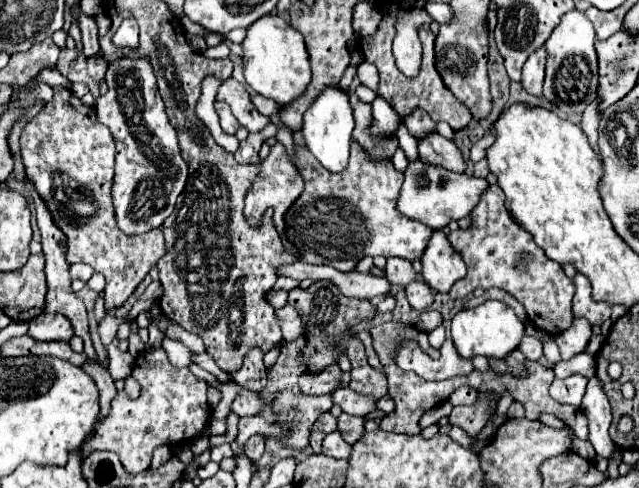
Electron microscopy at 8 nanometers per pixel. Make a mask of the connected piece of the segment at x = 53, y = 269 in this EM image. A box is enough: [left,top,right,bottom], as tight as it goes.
[24,179,96,357]

